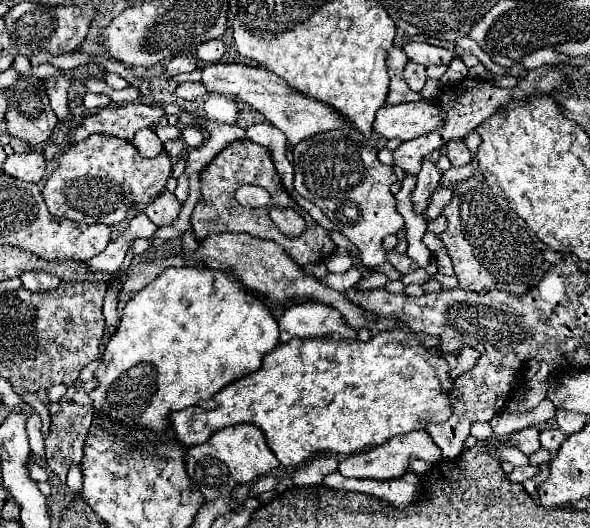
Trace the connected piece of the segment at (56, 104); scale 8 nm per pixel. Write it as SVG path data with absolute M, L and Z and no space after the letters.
M49 77L45 79L45 87L47 87L47 95L51 99L51 109L57 115L59 123L67 123L73 119L71 109L67 105L67 89L69 89L71 81L67 77Z

